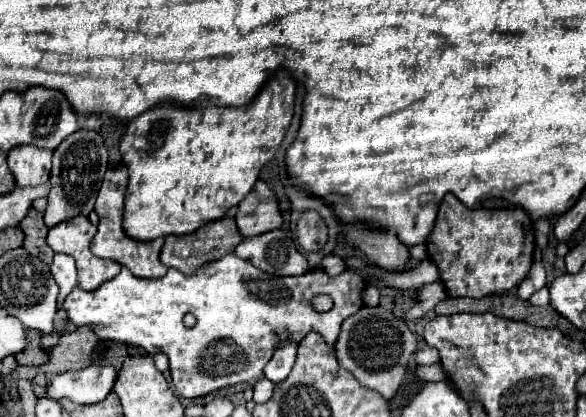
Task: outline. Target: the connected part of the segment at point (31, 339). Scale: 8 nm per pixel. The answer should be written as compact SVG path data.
M28 330L28 350L24 350L24 354L16 356L18 364L30 364L30 366L40 366L48 362L48 352L42 350L40 346L40 332L36 330Z

